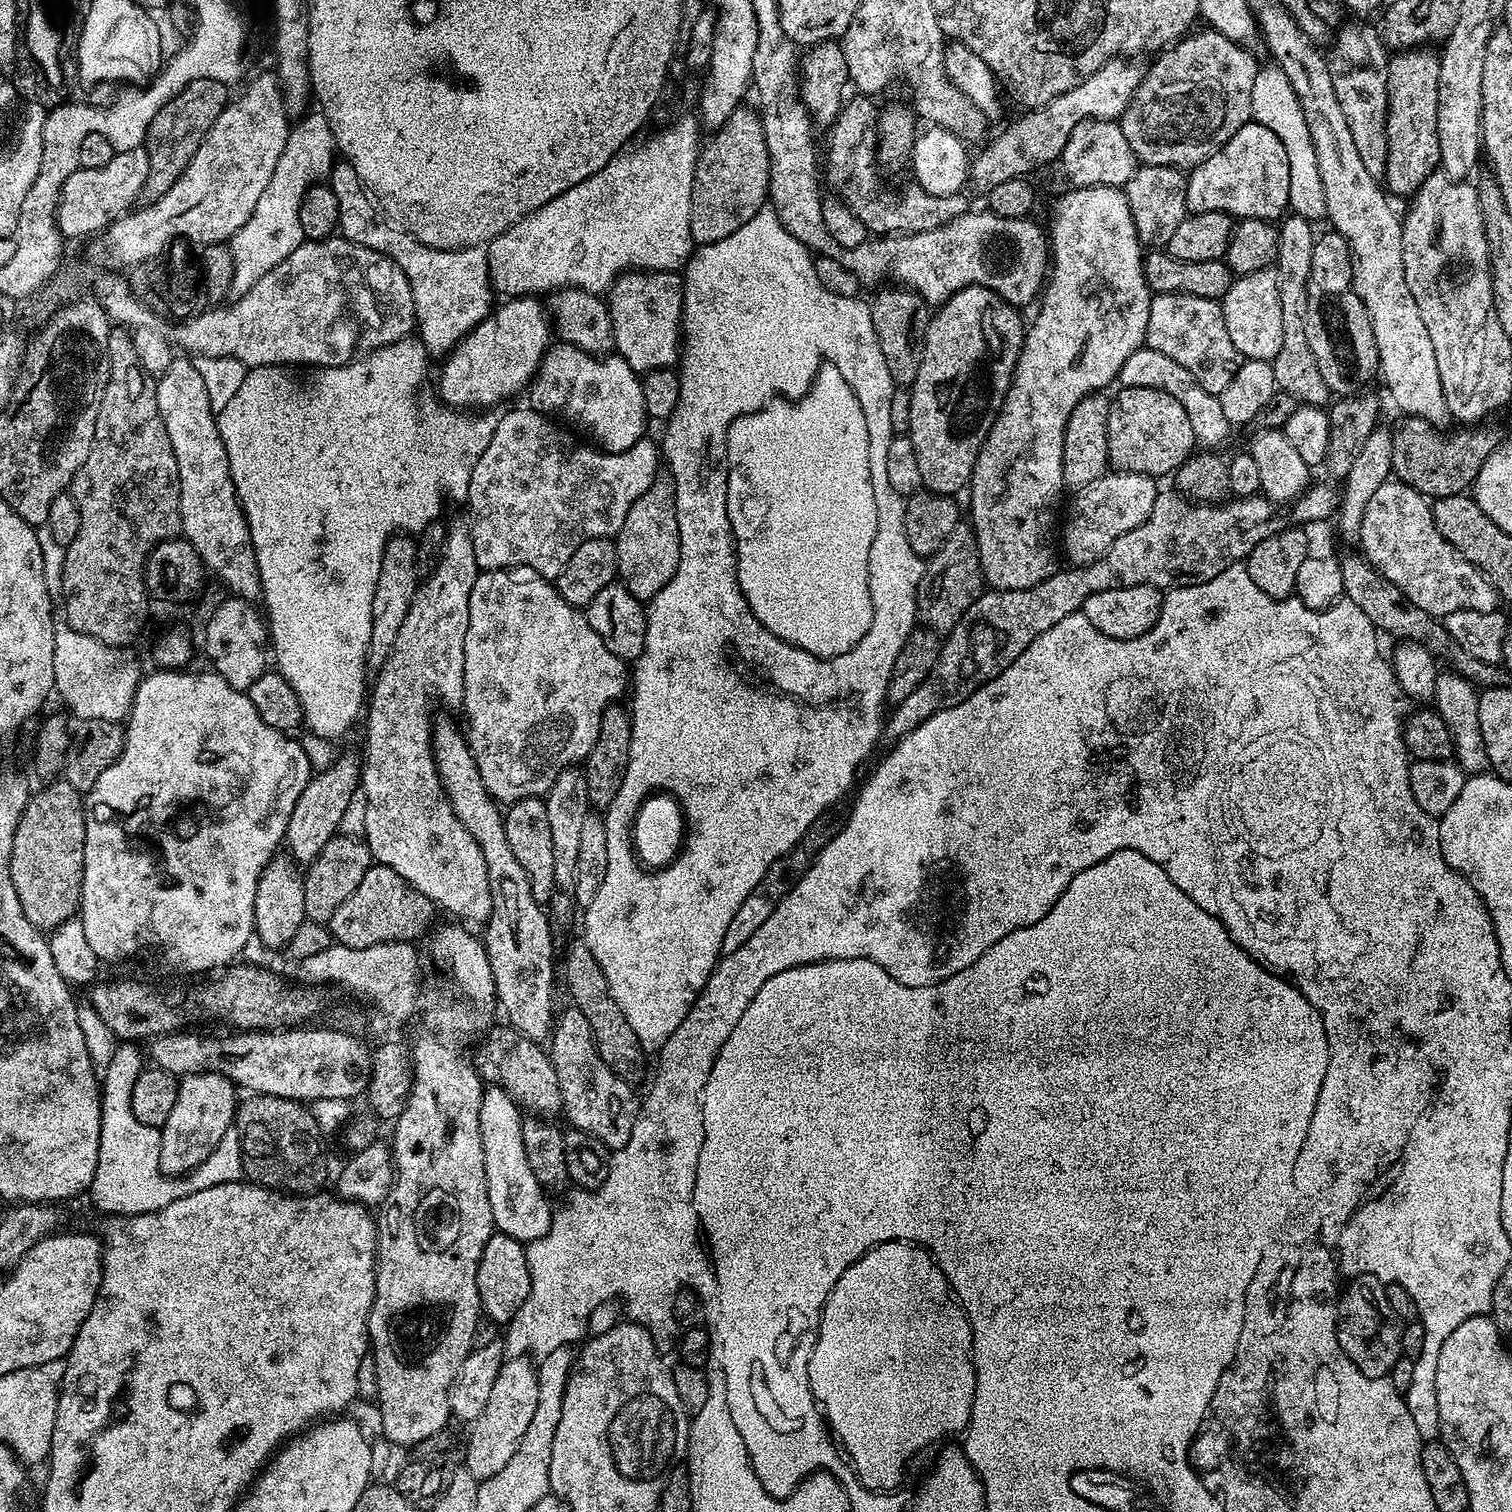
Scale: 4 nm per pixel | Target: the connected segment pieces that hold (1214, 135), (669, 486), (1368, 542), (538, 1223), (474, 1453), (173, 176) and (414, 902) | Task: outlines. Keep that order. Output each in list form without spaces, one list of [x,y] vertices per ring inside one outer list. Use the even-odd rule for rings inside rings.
[[[1193,31],[1161,51],[1155,57],[1157,60],[1152,69],[1149,67],[1145,71],[1144,79],[1126,106],[1124,115],[1119,117],[1122,134],[1126,134],[1126,142],[1130,142],[1130,150],[1134,150],[1140,164],[1194,169],[1252,120],[1252,95],[1258,63],[1246,49],[1239,48],[1230,37],[1223,36],[1220,33],[1223,31],[1206,31],[1210,32]]]
[[[657,471],[646,494],[642,494],[642,498],[638,498],[634,506],[630,506],[630,514],[626,514],[626,522],[622,522],[614,539],[619,582],[641,602],[653,600],[658,590],[662,590],[662,586],[666,586],[666,582],[674,578],[674,570],[678,570],[680,557],[676,487],[671,472]]]
[[[1395,478],[1378,486],[1374,498],[1366,505],[1362,530],[1358,534],[1362,555],[1414,606],[1426,610],[1431,616],[1443,618],[1454,610],[1497,611],[1502,597],[1493,588],[1483,572],[1466,559],[1438,530],[1434,522],[1429,497]]]
[[[485,1087],[482,1094],[482,1106],[478,1110],[478,1126],[482,1138],[482,1158],[486,1166],[486,1190],[490,1194],[492,1223],[495,1231],[521,1242],[542,1238],[546,1234],[546,1230],[550,1230],[554,1211],[553,1205],[548,1205],[549,1197],[540,1187],[538,1178],[534,1178],[534,1170],[530,1170],[530,1162],[526,1162],[526,1146],[522,1146],[522,1126],[524,1123],[520,1105],[513,1102],[505,1088]]]
[[[514,1356],[505,1359],[498,1370],[498,1378],[494,1378],[494,1386],[490,1399],[486,1402],[486,1410],[471,1421],[472,1433],[468,1436],[468,1453],[463,1453],[462,1460],[468,1464],[468,1472],[476,1482],[490,1478],[510,1462],[514,1450],[518,1450],[518,1442],[522,1442],[522,1434],[526,1434],[530,1426],[530,1418],[534,1418],[534,1409],[538,1406],[538,1378],[536,1364],[528,1356]]]
[[[198,78],[190,82],[177,96],[167,100],[158,110],[158,114],[154,114],[142,145],[149,162],[144,188],[139,194],[139,199],[144,204],[153,204],[155,200],[162,198],[162,194],[166,194],[166,190],[170,190],[170,186],[174,186],[174,182],[178,182],[190,158],[194,158],[194,150],[202,146],[202,138],[206,138],[210,126],[214,126],[218,114],[222,114],[222,110],[228,105],[228,92],[230,88],[227,84],[214,82],[214,78]]]
[[[373,863],[354,892],[334,911],[327,925],[335,943],[351,948],[365,948],[419,941],[419,936],[433,927],[432,919],[436,915],[438,909],[432,900],[426,898],[426,894],[418,894],[418,890],[414,890],[414,886],[410,886],[402,874],[394,874],[394,870],[385,864]]]

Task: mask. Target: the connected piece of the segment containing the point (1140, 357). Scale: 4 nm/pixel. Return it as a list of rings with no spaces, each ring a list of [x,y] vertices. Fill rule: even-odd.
[[[1147,346],[1134,350],[1134,354],[1130,354],[1126,362],[1122,362],[1118,384],[1120,388],[1153,388],[1170,394],[1170,398],[1175,398],[1182,405],[1182,410],[1186,410],[1186,418],[1190,418],[1190,427],[1193,428],[1197,441],[1205,449],[1219,449],[1219,444],[1228,436],[1230,423],[1222,410],[1219,395],[1202,390],[1202,386],[1198,386],[1190,370],[1186,370],[1186,366],[1178,366],[1174,358],[1166,358],[1162,350],[1154,350]]]

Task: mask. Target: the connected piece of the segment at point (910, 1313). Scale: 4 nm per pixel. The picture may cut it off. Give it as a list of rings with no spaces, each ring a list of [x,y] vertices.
[[[891,1240],[862,1254],[862,1258],[854,1261],[841,1274],[838,1282],[834,1282],[834,1290],[830,1290],[824,1308],[820,1312],[820,1329],[808,1363],[808,1381],[823,1419],[837,1445],[842,1449],[853,1474],[858,1478],[860,1485],[869,1488],[871,1492],[895,1493],[899,1489],[896,1487],[904,1480],[904,1471],[907,1470],[908,1463],[923,1448],[936,1443],[939,1445],[944,1442],[939,1440],[944,1440],[955,1432],[963,1433],[967,1429],[976,1385],[976,1367],[972,1365],[972,1327],[960,1301],[956,1299],[952,1287],[948,1285],[944,1271],[937,1266],[931,1252],[927,1252],[918,1244],[909,1244],[906,1240]]]

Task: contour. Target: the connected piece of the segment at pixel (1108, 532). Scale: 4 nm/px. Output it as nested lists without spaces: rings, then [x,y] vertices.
[[[1109,471],[1107,474],[1099,476],[1094,482],[1090,482],[1090,486],[1079,489],[1075,493],[1076,496],[1072,500],[1072,505],[1068,508],[1068,517],[1062,520],[1062,552],[1073,560],[1073,565],[1083,566],[1093,564],[1099,556],[1106,554],[1106,550],[1118,538],[1122,538],[1122,534],[1126,534],[1130,530],[1134,530],[1138,526],[1142,526],[1142,522],[1146,522],[1146,518],[1150,514],[1150,510],[1154,510],[1154,498],[1158,491],[1157,481],[1146,474],[1134,474],[1133,472]]]

